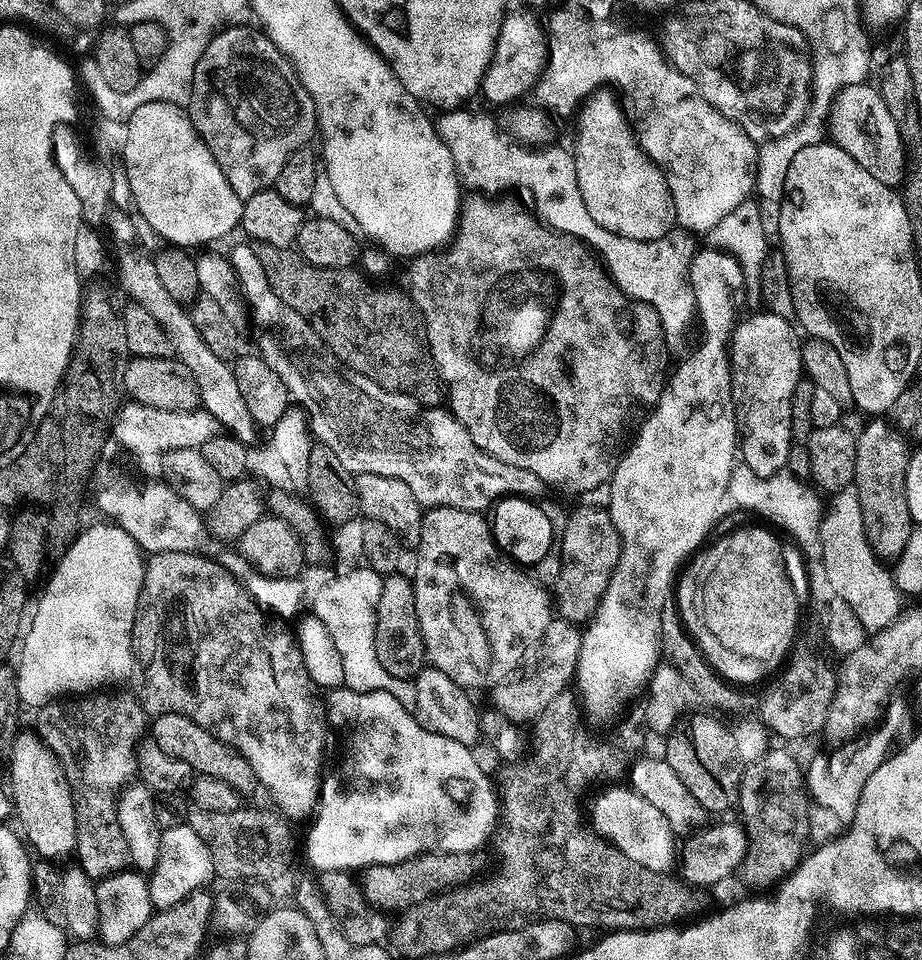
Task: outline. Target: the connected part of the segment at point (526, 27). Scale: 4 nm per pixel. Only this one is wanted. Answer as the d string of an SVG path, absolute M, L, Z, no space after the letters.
M509 11L505 15L492 61L484 75L482 96L492 104L504 104L526 95L528 88L535 89L544 75L545 65L549 60L549 53L546 51L546 28L543 23L540 25L536 21L535 11L523 11Z

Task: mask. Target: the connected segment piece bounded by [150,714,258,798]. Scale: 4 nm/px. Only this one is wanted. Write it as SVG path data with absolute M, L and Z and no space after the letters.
M182 714L157 716L151 721L150 735L163 753L188 763L193 773L226 782L226 786L233 788L242 798L248 798L258 792L256 775L250 762L246 762L246 758L242 758L239 752L233 751L228 744L223 744L213 732L198 726L190 718L186 718Z

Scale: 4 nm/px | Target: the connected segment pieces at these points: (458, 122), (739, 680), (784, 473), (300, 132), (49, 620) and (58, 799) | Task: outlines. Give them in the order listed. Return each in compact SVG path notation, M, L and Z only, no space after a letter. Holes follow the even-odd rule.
M464 106L444 110L434 120L436 132L442 138L446 150L450 150L450 158L454 158L456 171L463 183L470 184L474 190L488 190L484 188L508 188L521 180L532 190L532 196L536 199L535 215L549 228L557 232L568 232L595 249L624 295L649 304L652 300L652 256L648 256L644 248L640 248L640 256L636 256L636 252L632 252L632 244L624 244L624 237L610 230L600 232L600 226L596 228L598 223L592 224L593 220L584 216L586 204L575 177L573 153L567 147L531 150L521 146L513 139L507 140L486 113L468 110ZM628 252L632 252L632 256L628 256Z
M714 542L706 549L703 549L701 553L695 555L687 563L687 566L683 569L683 572L677 579L674 598L677 602L684 628L690 637L693 638L713 671L721 676L726 682L734 686L750 688L753 687L750 685L760 681L767 674L768 668L770 668L769 663L765 660L743 657L742 654L737 654L734 650L727 649L726 646L711 633L710 626L706 623L706 614L703 609L703 587L706 584L707 577L711 575L712 568L717 565L719 555L721 554L721 552L716 551L716 543Z
M781 470L770 477L757 476L754 480L748 480L748 492L744 492L744 500L740 500L735 507L743 511L757 512L758 515L781 524L800 543L800 548L808 555L809 562L819 565L822 554L820 524L826 508L822 500L820 504L821 493L811 483L803 484L800 480L803 479L791 470Z
M256 26L226 28L209 42L202 58L198 58L198 66L194 70L192 79L192 98L186 105L186 111L192 117L192 125L196 127L198 134L206 142L210 154L214 154L214 162L218 162L222 174L226 174L226 182L230 182L230 190L234 190L234 194L238 194L238 198L242 201L248 200L259 192L269 191L275 185L282 166L286 166L286 158L290 158L290 154L294 154L299 148L311 145L313 143L312 135L315 137L318 132L316 104L310 98L306 86L302 86L298 74L292 69L292 63L280 53L278 46L274 46L274 42L269 38L267 32Z
M103 523L85 527L64 548L36 604L32 629L23 633L16 681L21 705L29 704L32 710L57 698L119 685L119 680L134 672L132 627L146 556L126 530Z
M17 731L12 740L12 761L8 764L12 771L10 795L14 816L15 819L20 819L25 832L23 835L34 852L36 847L35 855L56 862L59 861L59 856L76 851L74 798L71 797L70 782L67 781L58 758L35 731L24 731Z

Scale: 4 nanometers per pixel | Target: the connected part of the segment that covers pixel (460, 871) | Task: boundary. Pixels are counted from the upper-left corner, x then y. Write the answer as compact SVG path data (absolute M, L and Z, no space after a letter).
M421 852L418 858L363 869L361 876L364 877L358 880L358 888L371 907L385 914L399 913L439 895L443 890L471 881L477 875L476 858L473 852Z

